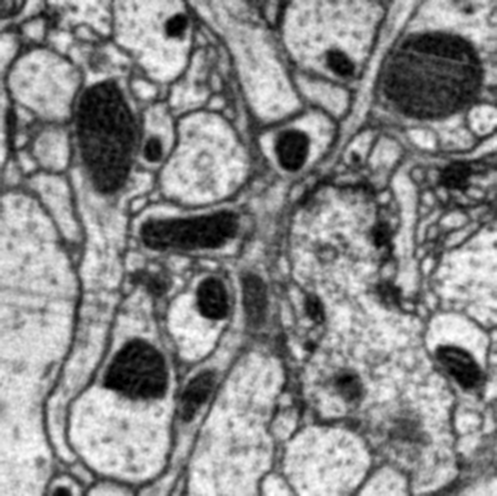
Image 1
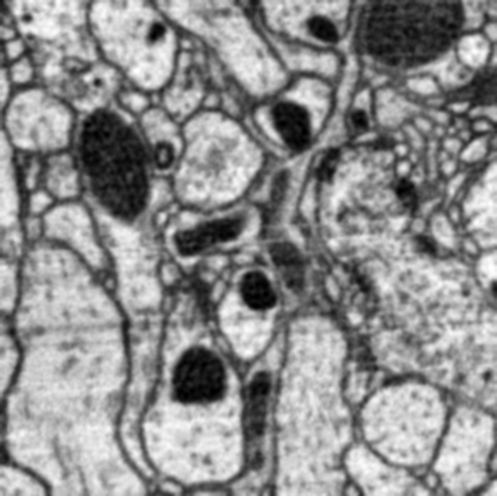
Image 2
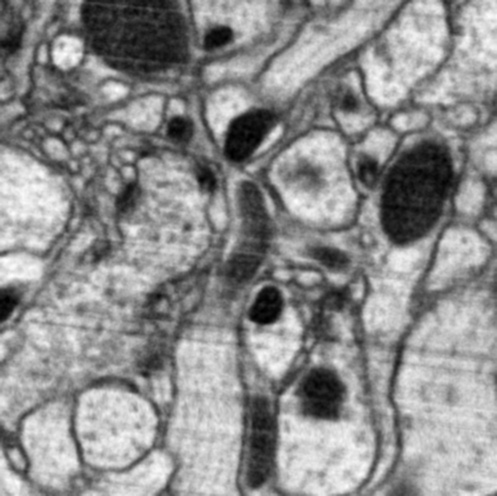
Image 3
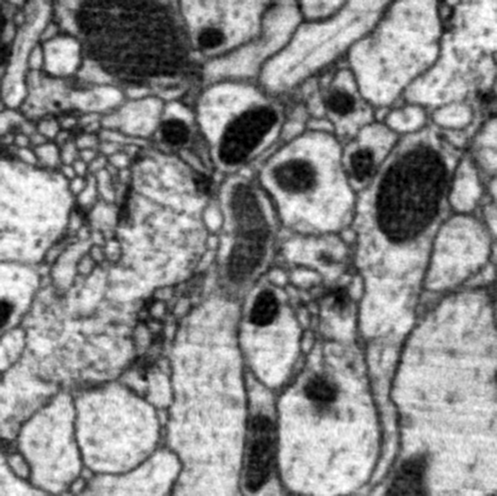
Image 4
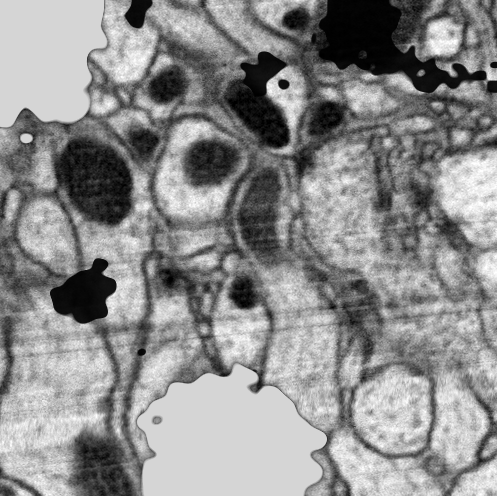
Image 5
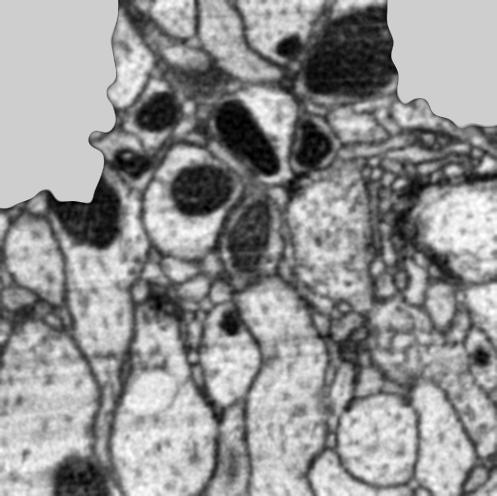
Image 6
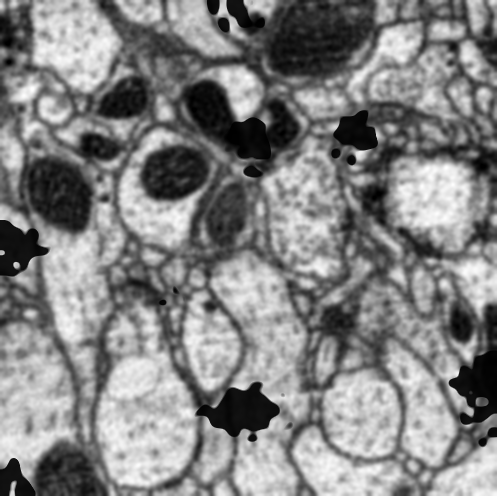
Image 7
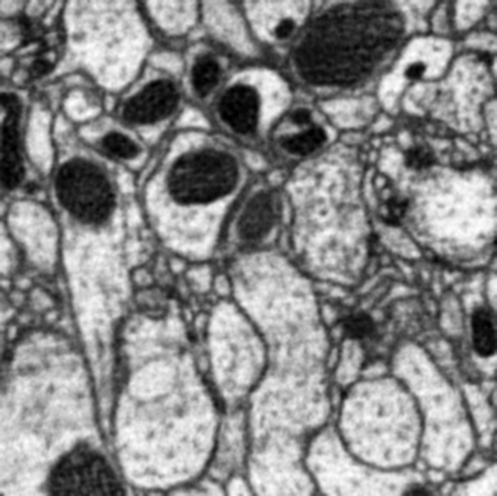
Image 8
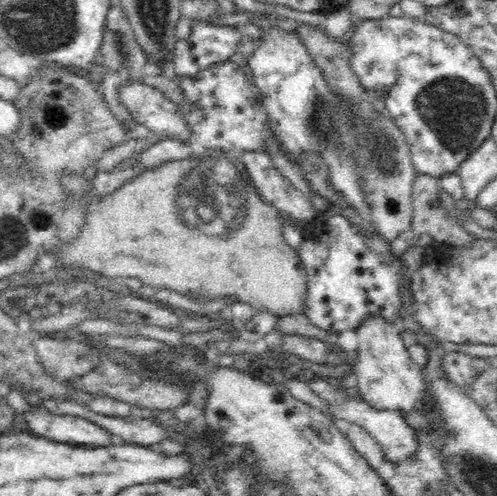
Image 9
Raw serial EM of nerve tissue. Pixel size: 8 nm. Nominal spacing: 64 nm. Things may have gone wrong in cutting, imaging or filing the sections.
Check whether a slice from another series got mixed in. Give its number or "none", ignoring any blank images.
9

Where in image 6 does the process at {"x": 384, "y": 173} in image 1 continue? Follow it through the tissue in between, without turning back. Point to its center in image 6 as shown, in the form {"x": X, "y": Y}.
{"x": 353, "y": 128}

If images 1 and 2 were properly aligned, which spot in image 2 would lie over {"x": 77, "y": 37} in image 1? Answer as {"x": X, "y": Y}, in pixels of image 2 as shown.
{"x": 61, "y": 68}

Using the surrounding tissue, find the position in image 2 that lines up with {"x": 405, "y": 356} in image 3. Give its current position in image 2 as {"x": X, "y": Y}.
{"x": 117, "y": 334}

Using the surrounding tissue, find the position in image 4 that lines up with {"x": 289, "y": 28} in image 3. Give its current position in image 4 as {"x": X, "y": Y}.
{"x": 282, "y": 30}

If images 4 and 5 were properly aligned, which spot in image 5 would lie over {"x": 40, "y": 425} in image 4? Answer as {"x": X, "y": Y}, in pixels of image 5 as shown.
{"x": 468, "y": 407}

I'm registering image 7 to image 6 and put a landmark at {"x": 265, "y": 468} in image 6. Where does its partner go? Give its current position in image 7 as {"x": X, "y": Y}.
{"x": 250, "y": 449}

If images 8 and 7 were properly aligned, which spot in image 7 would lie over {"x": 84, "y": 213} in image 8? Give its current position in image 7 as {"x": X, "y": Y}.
{"x": 58, "y": 212}

